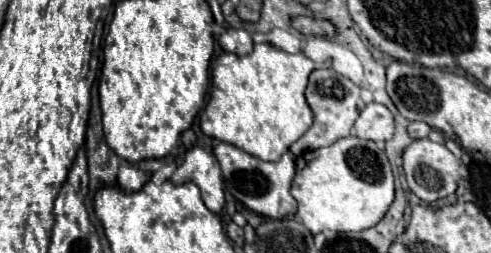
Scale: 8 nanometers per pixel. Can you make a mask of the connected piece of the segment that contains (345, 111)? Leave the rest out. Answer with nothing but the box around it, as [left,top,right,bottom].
[291,68,365,156]

